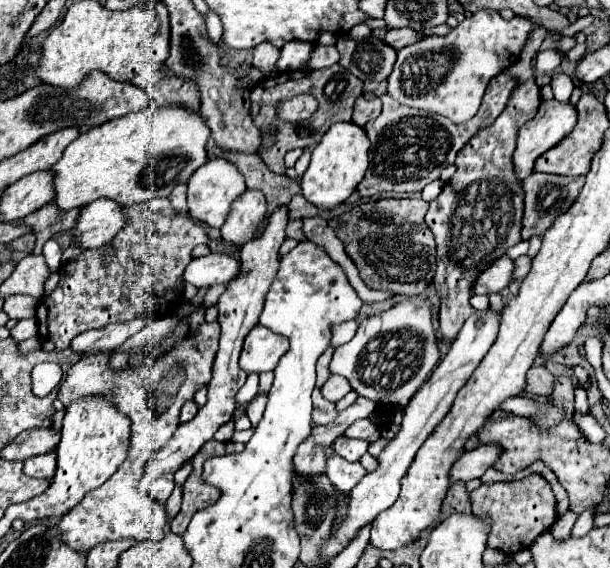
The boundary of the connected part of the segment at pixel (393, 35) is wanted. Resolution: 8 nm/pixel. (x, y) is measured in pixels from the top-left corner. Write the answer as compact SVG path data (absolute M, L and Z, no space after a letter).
M391 28L391 30L387 30L387 34L383 38L383 42L395 46L395 50L401 50L403 46L407 46L415 40L421 40L421 36L417 36L417 32L409 30L409 28Z

